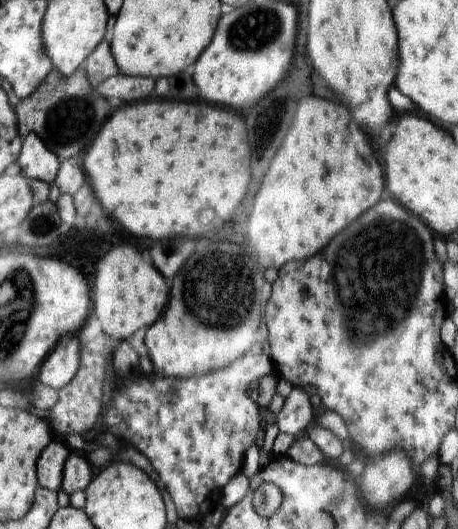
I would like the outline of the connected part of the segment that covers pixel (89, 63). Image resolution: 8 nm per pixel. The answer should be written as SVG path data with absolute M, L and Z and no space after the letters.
M105 40L85 58L83 68L93 90L108 77L120 73L110 50L110 43Z

